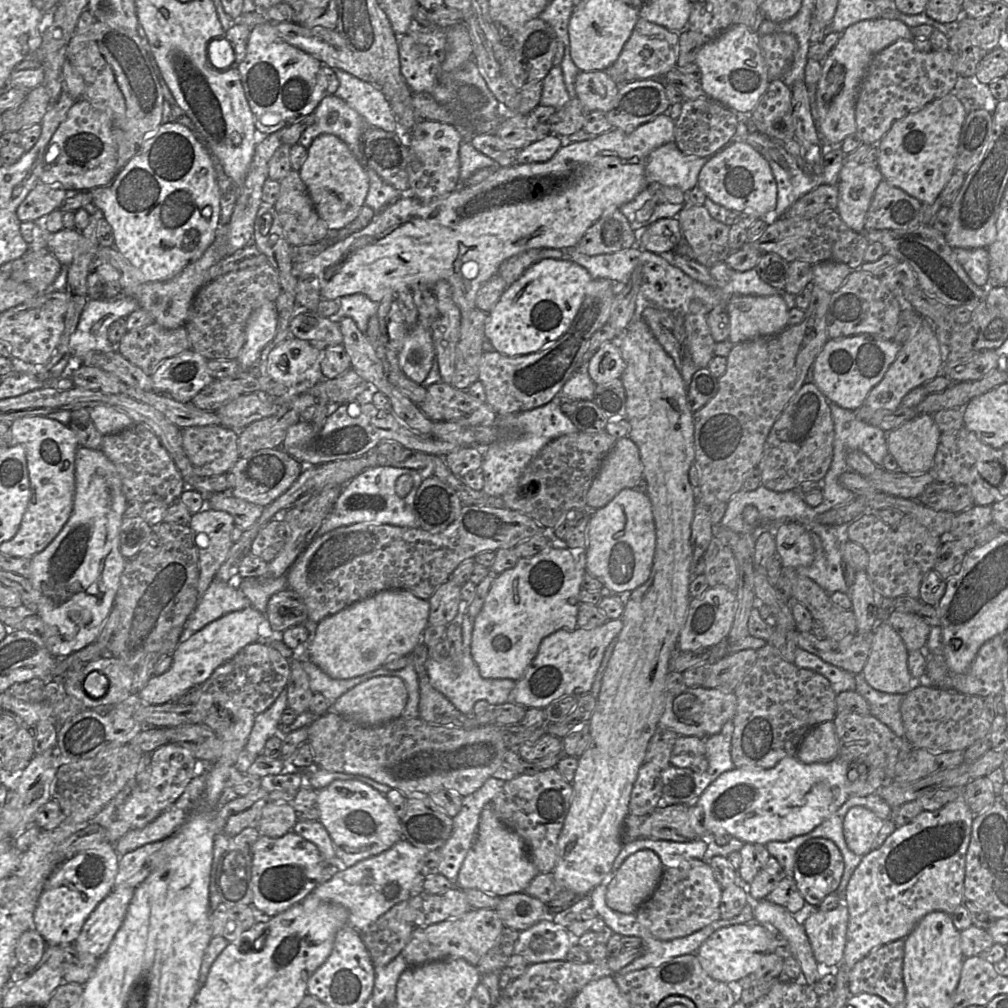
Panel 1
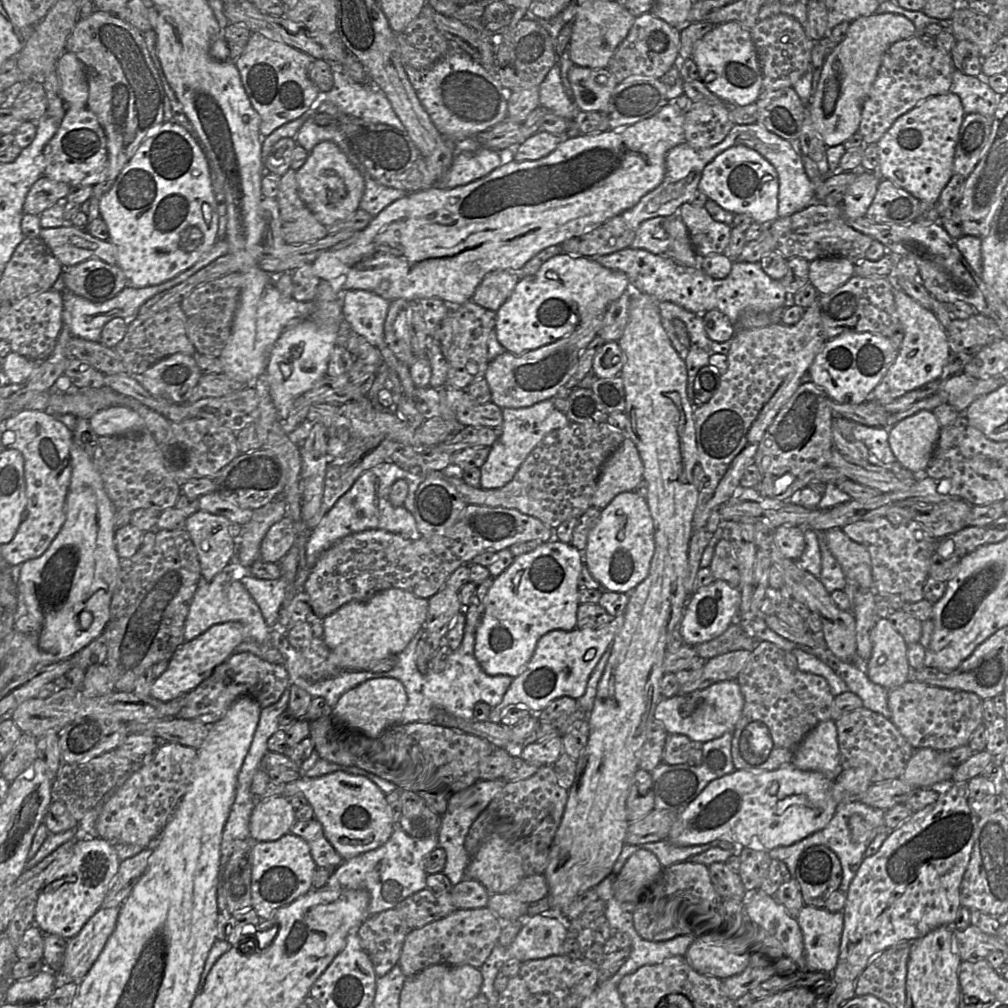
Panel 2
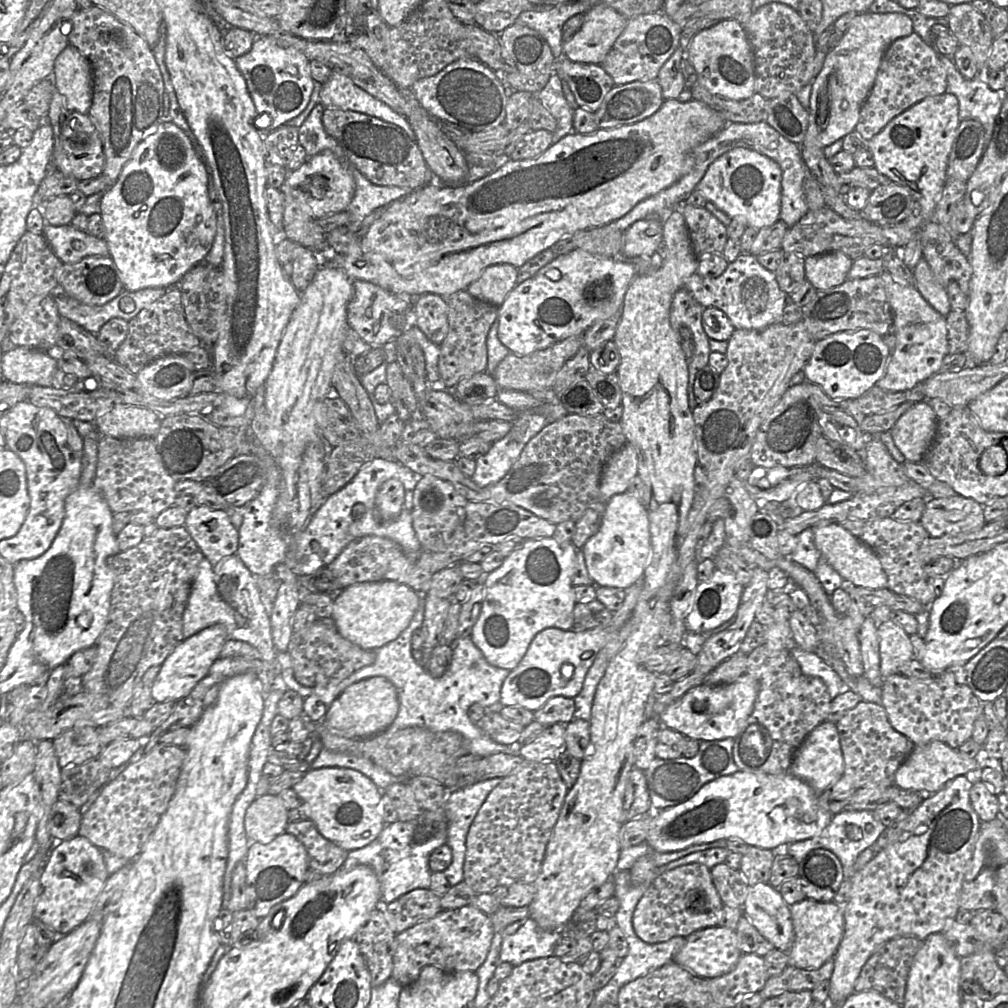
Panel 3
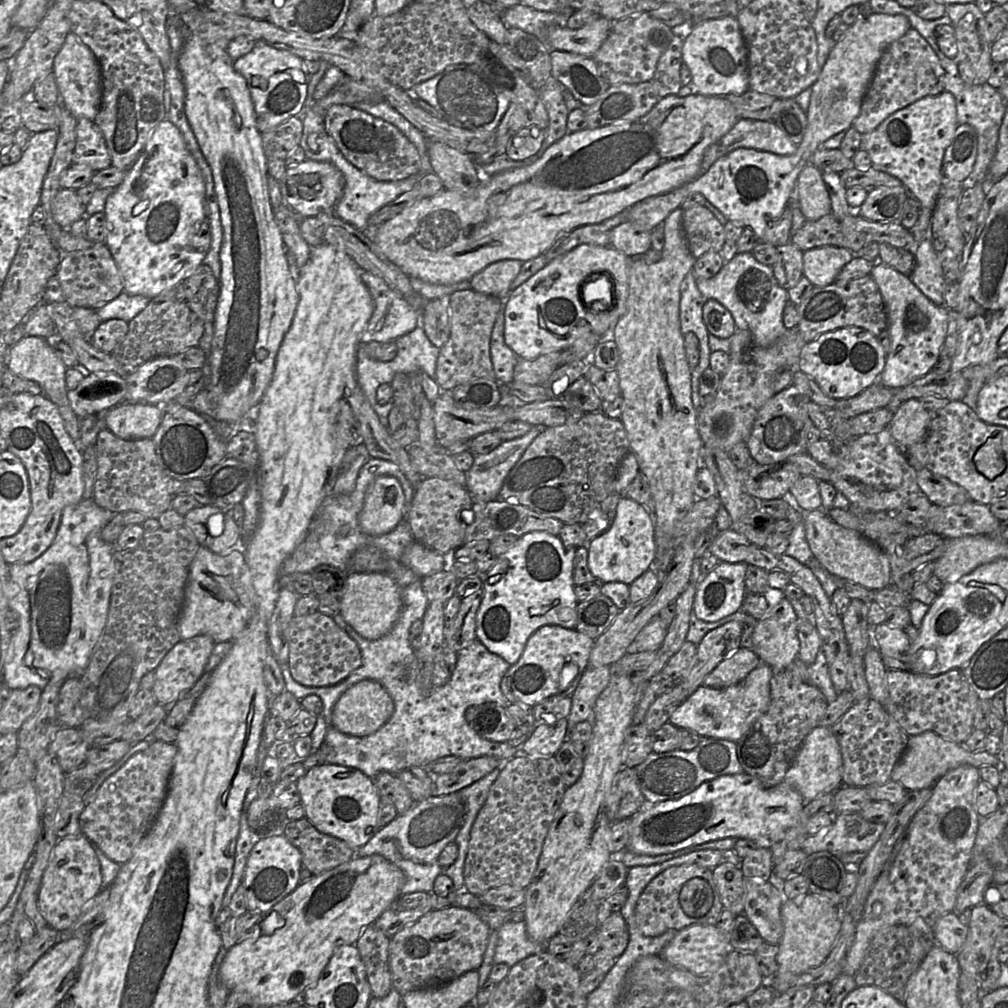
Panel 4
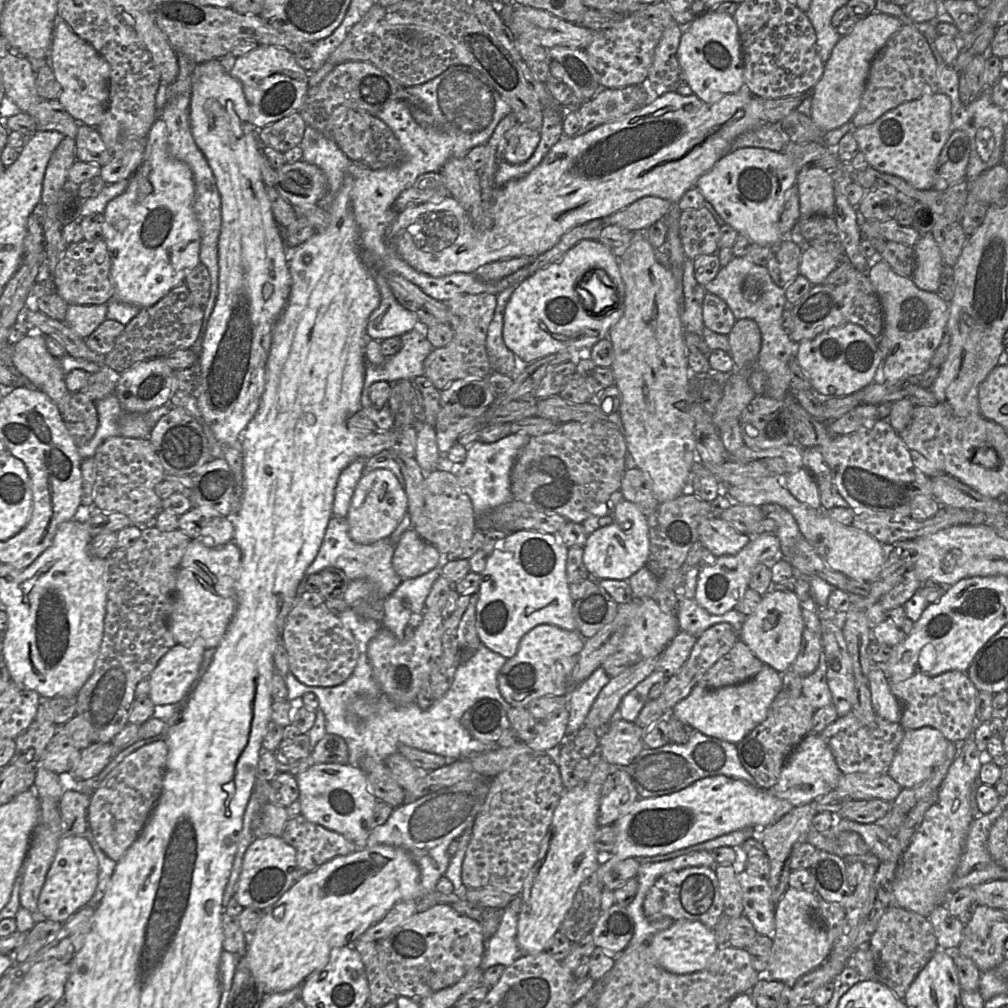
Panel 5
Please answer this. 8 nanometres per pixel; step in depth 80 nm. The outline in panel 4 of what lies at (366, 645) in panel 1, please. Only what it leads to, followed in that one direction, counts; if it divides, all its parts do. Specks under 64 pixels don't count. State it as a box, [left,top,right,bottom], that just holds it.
[340,573,403,639]

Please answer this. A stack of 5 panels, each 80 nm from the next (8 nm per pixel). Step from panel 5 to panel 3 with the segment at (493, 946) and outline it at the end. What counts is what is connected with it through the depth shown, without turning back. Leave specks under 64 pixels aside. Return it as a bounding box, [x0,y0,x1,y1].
[500,917,559,966]

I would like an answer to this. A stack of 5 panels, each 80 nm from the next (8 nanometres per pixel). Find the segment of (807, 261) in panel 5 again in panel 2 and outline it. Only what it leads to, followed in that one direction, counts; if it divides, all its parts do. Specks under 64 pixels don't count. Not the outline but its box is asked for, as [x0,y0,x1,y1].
[809,257,854,295]

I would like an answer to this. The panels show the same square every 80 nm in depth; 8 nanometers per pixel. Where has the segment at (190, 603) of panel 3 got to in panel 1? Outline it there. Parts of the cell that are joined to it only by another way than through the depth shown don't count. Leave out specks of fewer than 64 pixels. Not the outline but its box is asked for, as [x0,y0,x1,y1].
[180,578,251,642]

